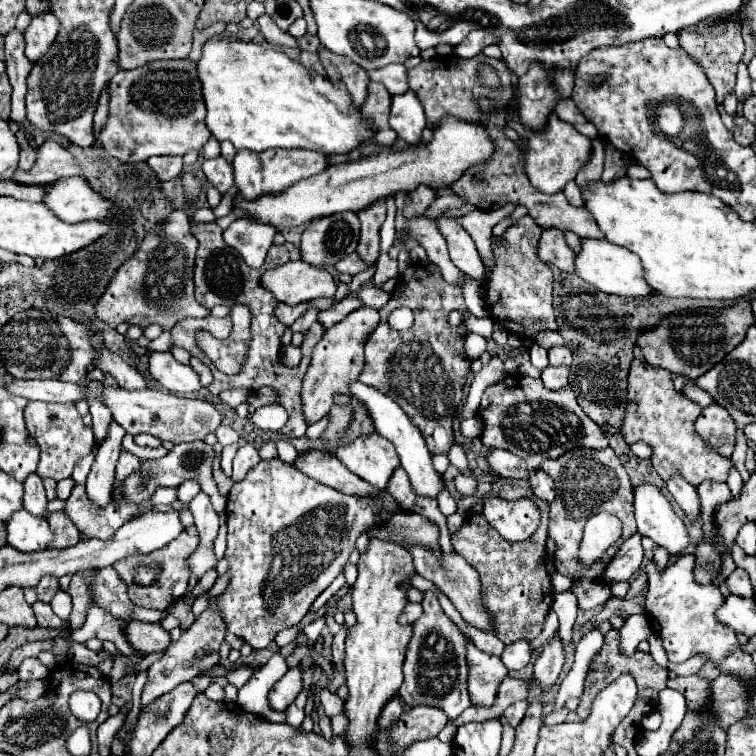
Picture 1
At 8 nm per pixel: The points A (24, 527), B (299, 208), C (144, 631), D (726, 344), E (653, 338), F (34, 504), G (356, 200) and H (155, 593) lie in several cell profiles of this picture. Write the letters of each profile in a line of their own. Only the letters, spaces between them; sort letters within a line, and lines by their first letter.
A
B G
C
D E
F
H

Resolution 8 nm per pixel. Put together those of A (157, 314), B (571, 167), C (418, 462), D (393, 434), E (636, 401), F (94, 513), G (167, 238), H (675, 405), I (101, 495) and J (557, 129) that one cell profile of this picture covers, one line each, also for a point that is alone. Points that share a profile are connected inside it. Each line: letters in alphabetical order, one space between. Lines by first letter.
A G
B J
C D
E H
F
I

